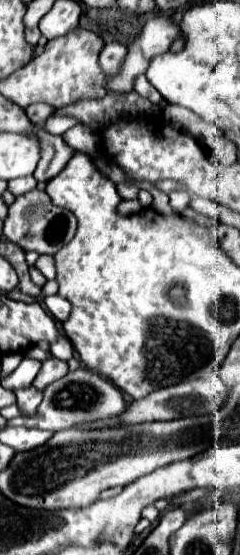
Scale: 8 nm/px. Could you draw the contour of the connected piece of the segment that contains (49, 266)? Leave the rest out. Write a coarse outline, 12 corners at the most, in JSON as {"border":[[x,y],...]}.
{"border":[[42,254],[36,260],[48,280],[56,278],[56,264],[52,256]]}

